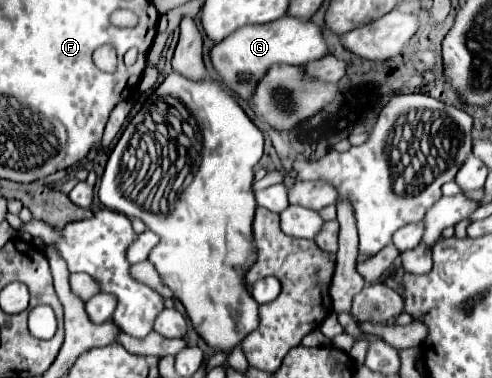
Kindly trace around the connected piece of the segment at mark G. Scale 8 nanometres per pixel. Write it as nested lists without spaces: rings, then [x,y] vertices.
[[[283,16],[269,24],[259,26],[243,26],[231,32],[225,40],[215,44],[209,50],[211,64],[215,72],[221,76],[225,86],[233,90],[245,102],[251,102],[253,90],[257,88],[257,80],[267,74],[273,64],[293,64],[305,66],[311,60],[319,60],[327,56],[327,44],[321,36],[321,30],[309,20],[295,20],[291,16]]]

